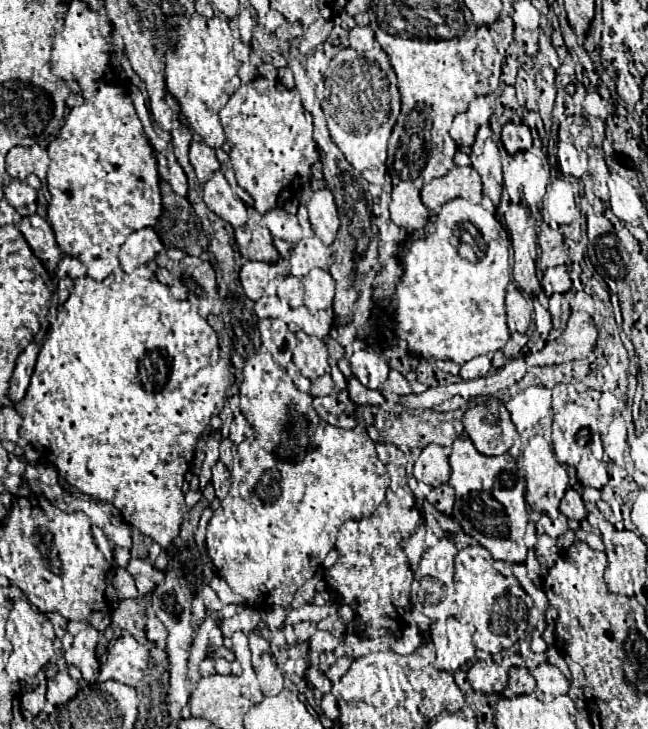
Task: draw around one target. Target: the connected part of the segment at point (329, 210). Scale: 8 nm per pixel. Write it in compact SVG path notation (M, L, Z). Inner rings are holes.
M324 186L318 188L306 202L306 210L308 210L308 222L312 226L314 236L324 246L330 246L338 230L338 214L336 214L330 190Z

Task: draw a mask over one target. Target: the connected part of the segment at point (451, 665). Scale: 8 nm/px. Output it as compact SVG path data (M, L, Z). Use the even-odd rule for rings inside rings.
M450 616L446 622L436 622L430 632L430 640L436 648L434 666L448 672L458 670L476 652L474 634L476 626L460 622L456 616Z

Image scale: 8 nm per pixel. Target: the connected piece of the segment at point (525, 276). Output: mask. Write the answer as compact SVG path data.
M510 204L510 208L504 214L504 222L514 246L514 266L512 266L512 278L514 284L528 292L538 294L540 282L536 278L536 232L534 232L534 216L522 206L522 204Z

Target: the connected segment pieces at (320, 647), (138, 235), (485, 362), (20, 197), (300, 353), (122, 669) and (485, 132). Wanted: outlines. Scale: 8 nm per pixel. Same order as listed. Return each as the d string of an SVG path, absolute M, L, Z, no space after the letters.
M316 630L314 636L310 638L310 650L312 652L332 652L340 640L332 636L328 630Z
M144 228L144 230L132 232L120 248L120 254L118 254L120 268L124 272L134 272L138 266L150 262L160 252L162 252L162 244L152 230Z
M482 354L482 356L474 356L472 360L464 362L460 366L460 378L468 380L468 378L478 378L478 376L488 374L490 358L492 358L492 354Z
M10 180L4 188L4 198L14 206L14 208L20 208L20 206L28 206L28 204L34 204L36 202L36 190L30 188L26 182L20 182L20 180Z
M296 332L298 346L292 350L292 362L302 372L302 376L314 380L328 372L328 352L320 338Z
M122 634L108 648L106 660L100 668L98 680L114 680L128 686L136 686L142 678L142 670L150 660L148 650L132 634Z
M488 126L478 130L470 158L472 158L472 168L480 174L484 182L484 196L488 196L496 206L502 194L504 162L502 162L500 138Z

